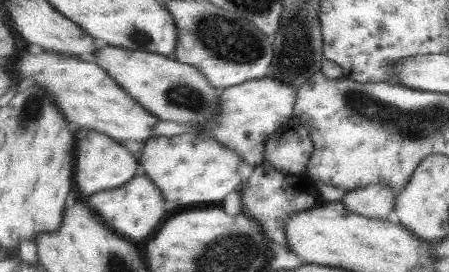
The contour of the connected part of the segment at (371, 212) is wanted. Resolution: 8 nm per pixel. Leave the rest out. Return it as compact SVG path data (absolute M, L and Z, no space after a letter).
M381 183L367 185L363 189L347 191L339 199L351 213L367 217L367 219L387 219L391 221L395 217L395 193Z

